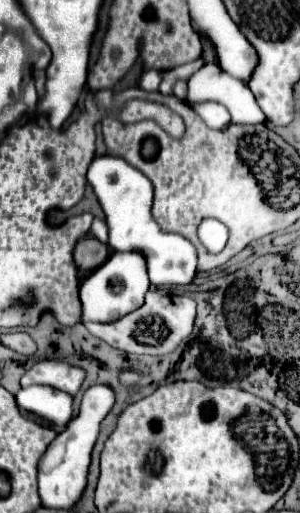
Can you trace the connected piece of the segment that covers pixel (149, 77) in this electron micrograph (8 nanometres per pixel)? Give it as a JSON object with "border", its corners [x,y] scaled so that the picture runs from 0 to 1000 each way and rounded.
{"border":[[[480,138],[467,150],[467,170],[487,177],[527,177],[533,166],[533,138]]]}

